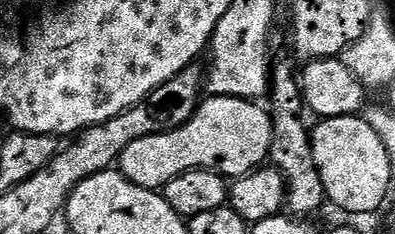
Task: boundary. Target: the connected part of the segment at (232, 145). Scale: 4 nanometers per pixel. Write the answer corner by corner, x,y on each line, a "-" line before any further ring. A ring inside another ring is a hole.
227,95
206,97
199,102
194,115
184,125
171,131
156,133
148,137
140,137
140,141
132,141
128,149
122,151
117,166
125,179
136,185
146,187
150,191
165,188
176,177
189,171
217,171
223,177
241,177
258,170
270,158
270,134
274,121
265,106
249,99
233,99

